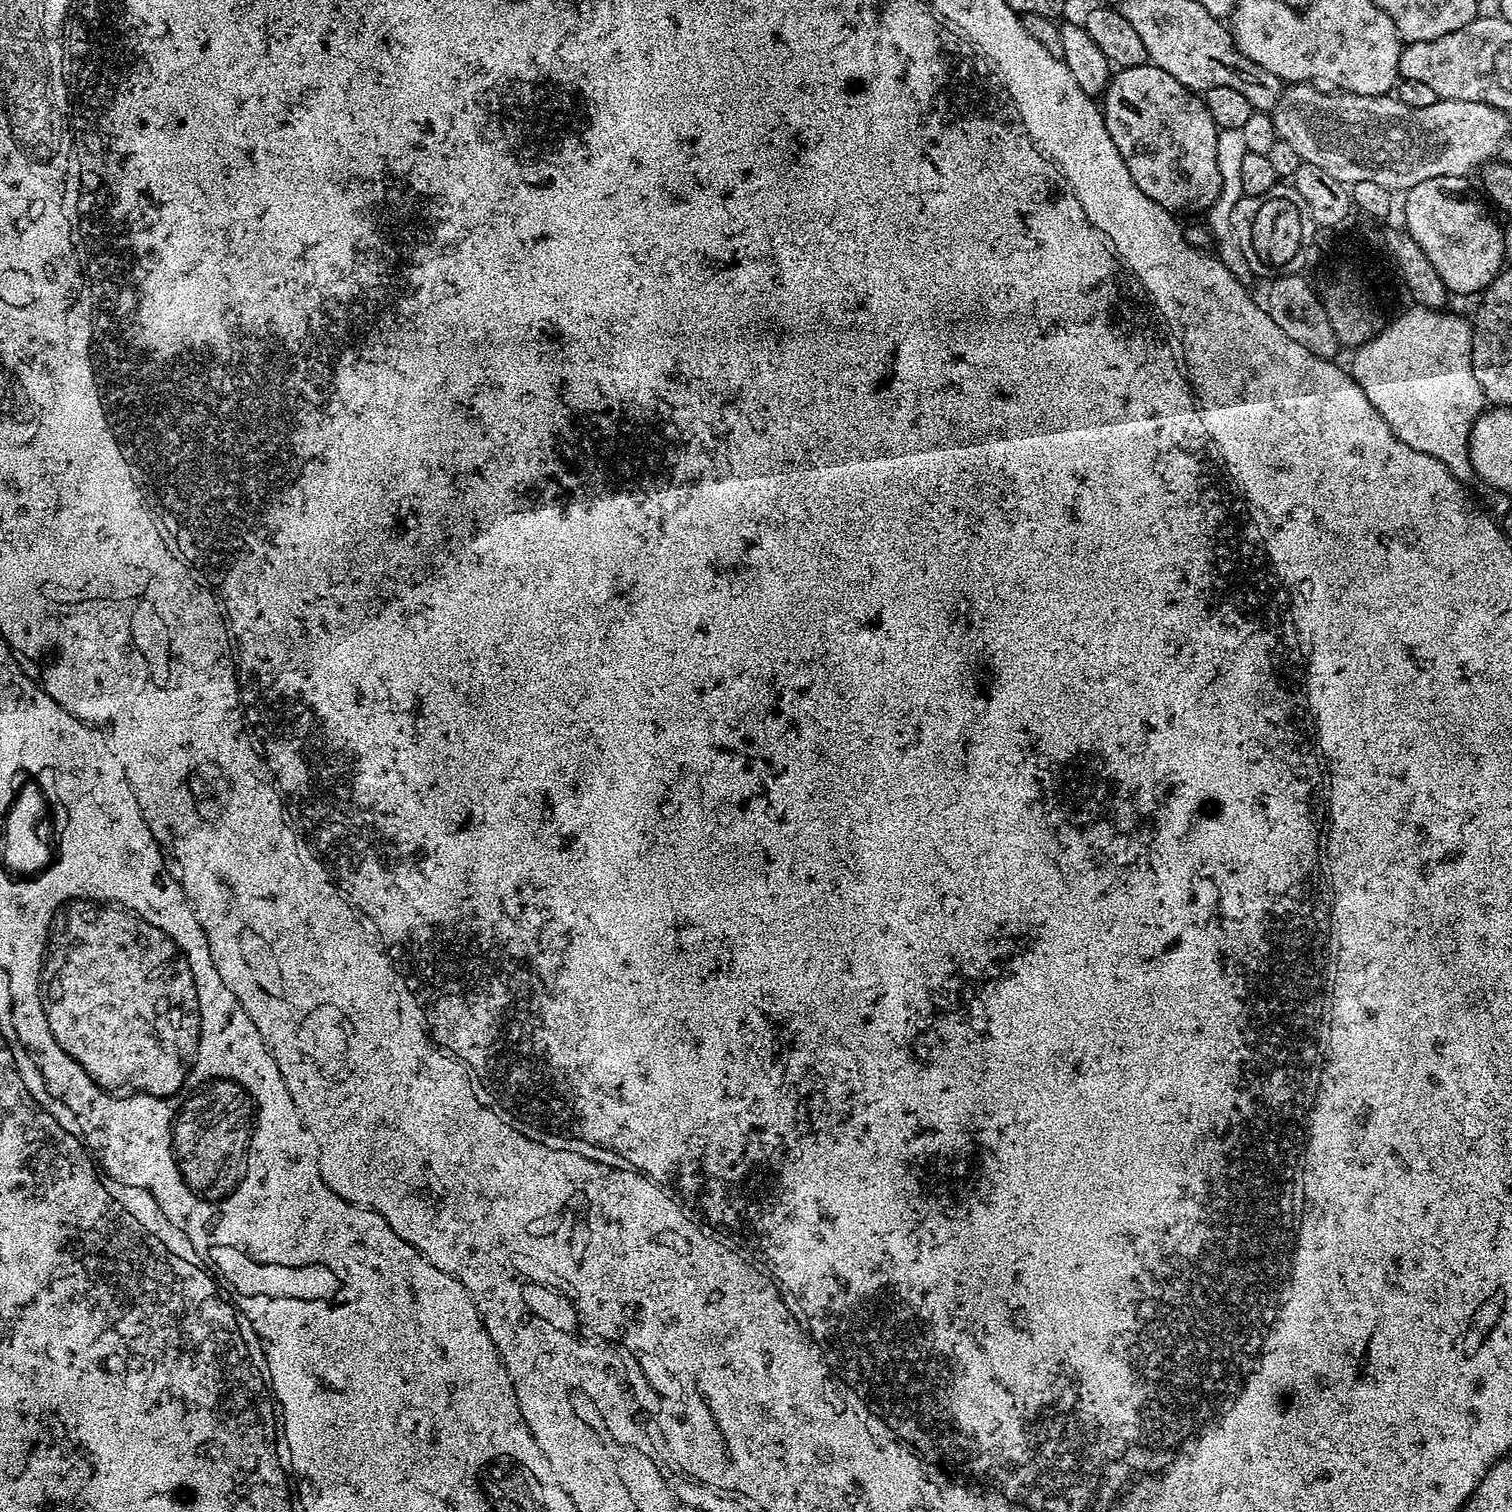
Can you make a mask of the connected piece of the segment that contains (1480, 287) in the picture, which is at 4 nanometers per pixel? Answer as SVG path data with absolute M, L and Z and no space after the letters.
M1463 176L1426 178L1426 182L1418 182L1418 186L1409 188L1402 196L1405 224L1403 227L1408 235L1414 238L1414 242L1422 246L1422 254L1430 258L1430 263L1433 264L1434 270L1438 270L1442 282L1446 282L1449 293L1456 295L1457 292L1460 296L1468 296L1471 292L1483 293L1484 289L1492 284L1492 279L1500 275L1506 264L1504 232L1500 229L1499 222L1488 213L1489 205L1482 199L1481 193L1476 193L1468 182Z

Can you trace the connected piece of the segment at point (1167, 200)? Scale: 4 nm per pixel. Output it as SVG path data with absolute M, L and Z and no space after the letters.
M1151 62L1119 69L1104 90L1102 119L1114 146L1118 146L1118 154L1122 154L1126 162L1126 170L1130 170L1130 178L1134 178L1134 186L1138 186L1146 198L1173 214L1180 214L1183 208L1203 213L1218 198L1220 178L1215 150L1218 129L1214 118L1210 118L1203 99L1191 88L1182 86L1182 82L1170 78L1166 70Z

